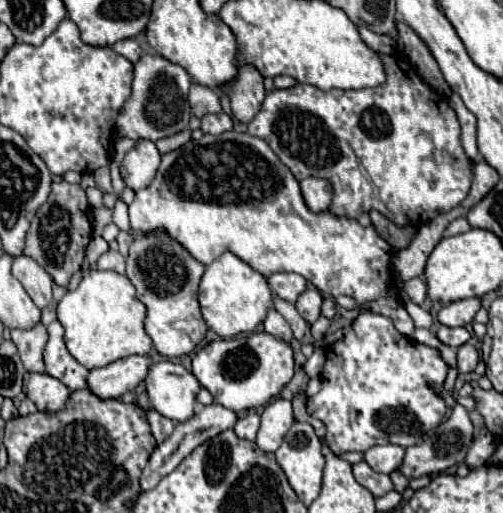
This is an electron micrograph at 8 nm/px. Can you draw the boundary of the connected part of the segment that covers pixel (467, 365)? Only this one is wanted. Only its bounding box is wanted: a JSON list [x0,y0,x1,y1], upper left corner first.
[456,344,478,374]

